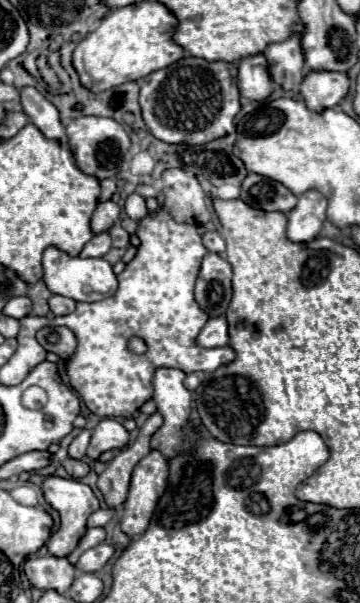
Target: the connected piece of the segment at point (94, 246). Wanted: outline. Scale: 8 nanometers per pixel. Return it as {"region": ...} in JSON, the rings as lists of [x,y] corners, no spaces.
{"region":[[[103,231],[95,235],[81,251],[81,257],[103,257],[111,249],[111,237],[109,231]]]}

